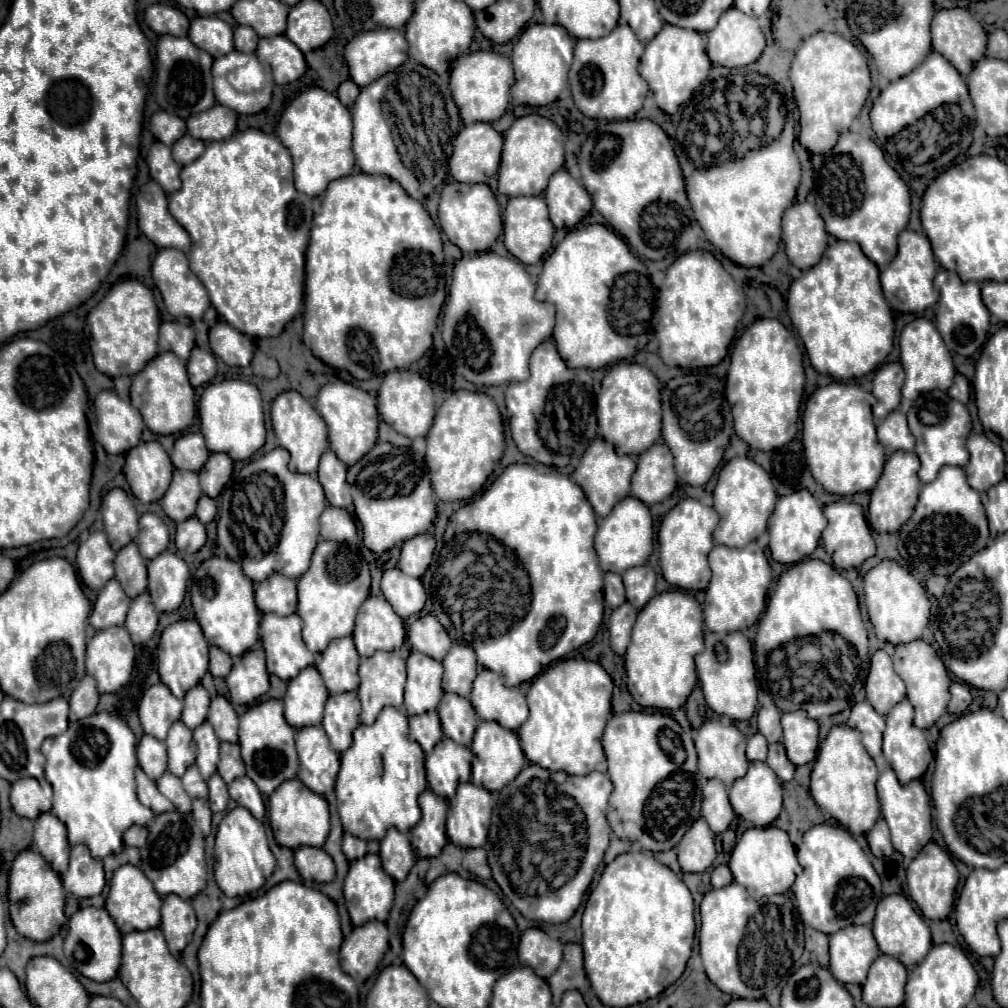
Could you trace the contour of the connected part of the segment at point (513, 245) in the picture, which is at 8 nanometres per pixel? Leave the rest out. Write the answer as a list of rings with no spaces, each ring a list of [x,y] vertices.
[[[512,197],[504,211],[504,245],[524,265],[534,265],[550,251],[554,225],[548,219],[548,207],[542,197]]]

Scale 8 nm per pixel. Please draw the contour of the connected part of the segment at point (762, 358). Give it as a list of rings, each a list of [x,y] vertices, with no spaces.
[[[756,319],[730,355],[726,399],[734,415],[734,431],[752,449],[772,451],[796,437],[800,401],[804,395],[804,367],[796,337],[778,319]]]

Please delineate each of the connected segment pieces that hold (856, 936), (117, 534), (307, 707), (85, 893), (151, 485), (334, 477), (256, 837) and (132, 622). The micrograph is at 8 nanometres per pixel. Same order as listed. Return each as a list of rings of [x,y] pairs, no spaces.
[[[870,925],[846,927],[830,935],[830,971],[840,983],[862,985],[872,961],[880,955]]]
[[[112,489],[102,499],[104,531],[114,551],[132,543],[138,537],[138,513],[134,503],[122,489]]]
[[[306,667],[296,679],[288,681],[284,695],[284,717],[296,729],[320,725],[326,699],[328,689],[324,687],[322,675],[316,667]]]
[[[76,845],[70,851],[70,867],[62,875],[64,889],[78,899],[100,895],[104,889],[104,869],[102,861],[92,859],[88,847]]]
[[[158,441],[140,443],[126,453],[124,475],[140,503],[162,499],[172,479],[174,465]]]
[[[328,449],[320,459],[318,479],[324,487],[324,493],[330,505],[352,511],[352,497],[350,497],[350,485],[346,481],[346,471],[348,467],[340,463],[340,459],[336,459],[334,451]]]
[[[244,807],[232,809],[218,825],[214,861],[216,883],[226,897],[244,897],[248,893],[258,891],[272,875],[276,865],[276,859],[268,847],[264,825]]]
[[[148,593],[138,595],[132,601],[132,607],[128,611],[128,619],[124,623],[124,627],[128,629],[128,633],[132,635],[132,641],[138,643],[146,643],[148,639],[152,639],[154,631],[158,625],[158,613],[152,607],[152,599]]]

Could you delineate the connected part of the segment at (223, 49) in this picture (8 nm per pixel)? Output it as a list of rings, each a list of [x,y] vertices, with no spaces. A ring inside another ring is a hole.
[[[196,17],[190,25],[188,39],[196,47],[204,47],[212,57],[222,57],[234,49],[232,27],[216,17]]]

